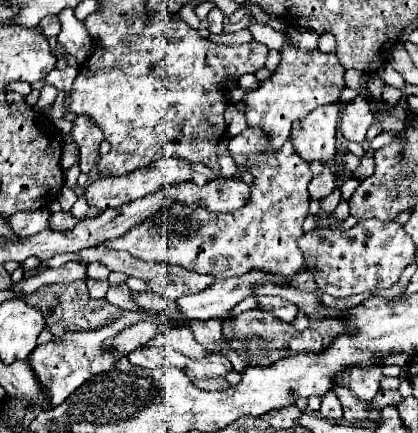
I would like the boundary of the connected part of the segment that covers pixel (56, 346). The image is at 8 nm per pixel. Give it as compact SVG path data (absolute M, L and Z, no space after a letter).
M125 312L121 318L117 318L113 324L103 326L99 330L87 330L87 332L71 332L63 334L61 338L55 338L47 344L41 344L35 348L35 352L29 356L29 366L35 372L35 378L39 378L39 384L43 384L45 390L49 390L51 406L59 406L79 384L87 382L91 376L99 372L107 372L113 368L113 364L119 360L119 354L115 352L103 352L101 344L105 338L119 334L123 328L137 324L139 320L153 320L155 314L151 312Z

